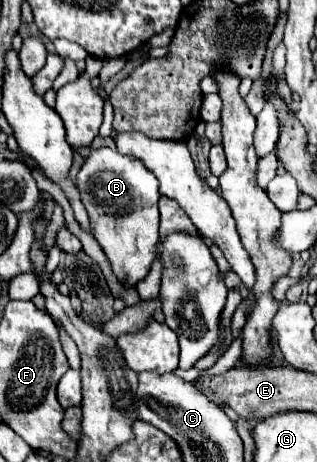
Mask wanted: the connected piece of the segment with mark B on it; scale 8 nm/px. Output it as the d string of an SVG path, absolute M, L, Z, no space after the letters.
M111 147L93 149L77 173L77 189L93 225L93 237L107 255L117 279L125 277L135 287L147 277L159 243L159 181L133 157L125 157Z

